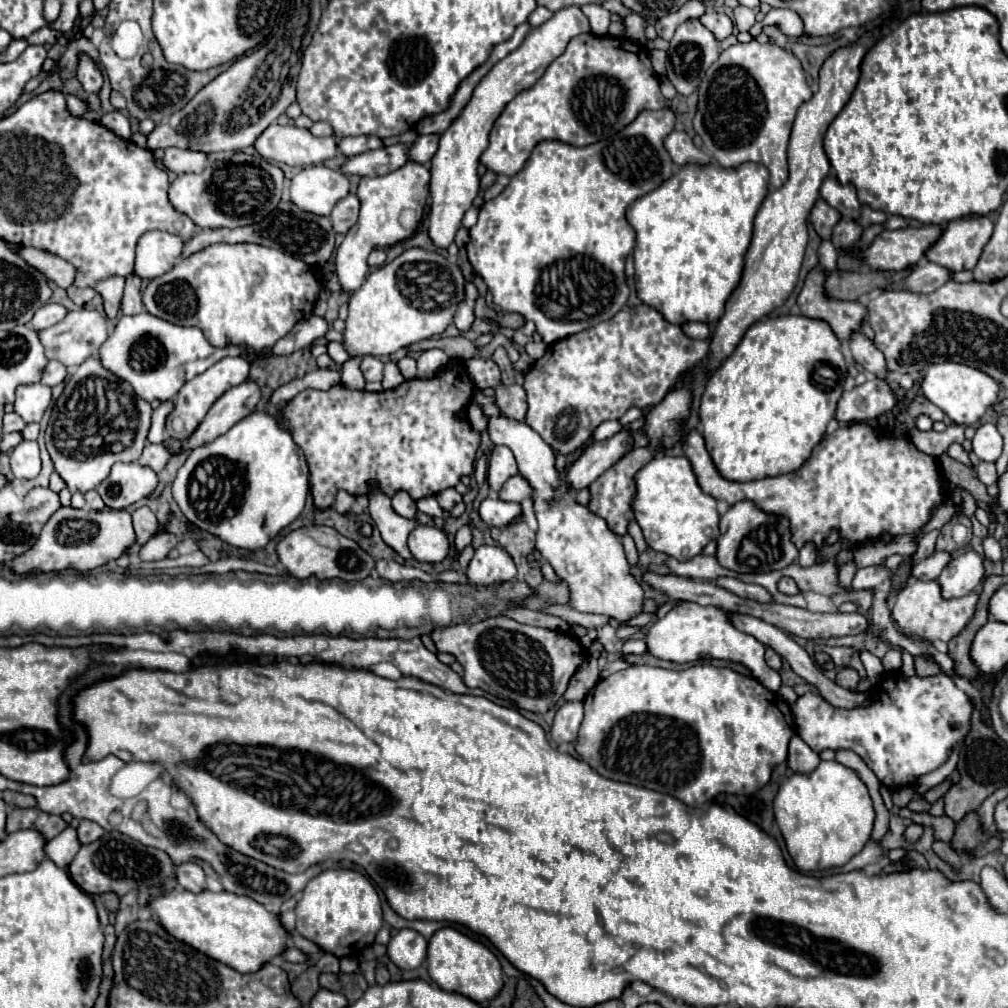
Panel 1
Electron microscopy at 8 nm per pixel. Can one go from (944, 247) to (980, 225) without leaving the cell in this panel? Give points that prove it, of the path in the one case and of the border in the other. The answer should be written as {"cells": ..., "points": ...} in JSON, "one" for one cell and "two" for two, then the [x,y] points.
{"cells":"one","points":[[962,233]]}

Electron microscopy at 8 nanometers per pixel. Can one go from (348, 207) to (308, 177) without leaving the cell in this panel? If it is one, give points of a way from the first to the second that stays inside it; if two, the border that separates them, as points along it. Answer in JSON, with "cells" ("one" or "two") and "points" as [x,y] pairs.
{"cells":"two","points":[[329,217],[337,202],[349,197],[349,194],[352,194],[354,191]]}

